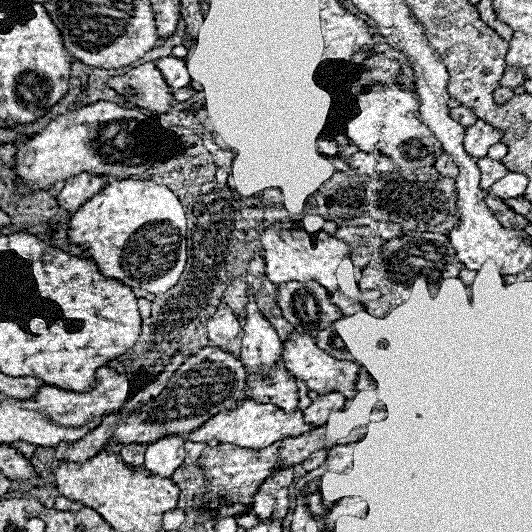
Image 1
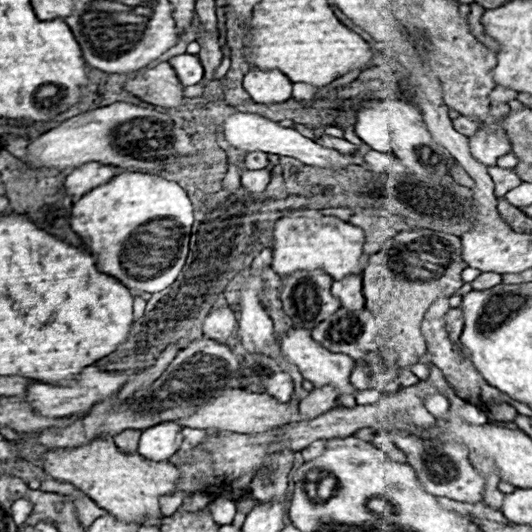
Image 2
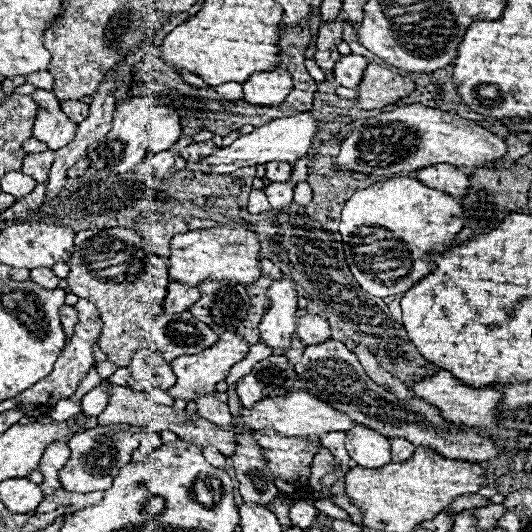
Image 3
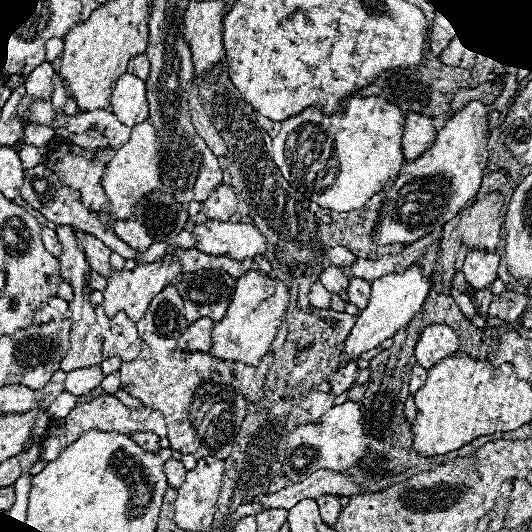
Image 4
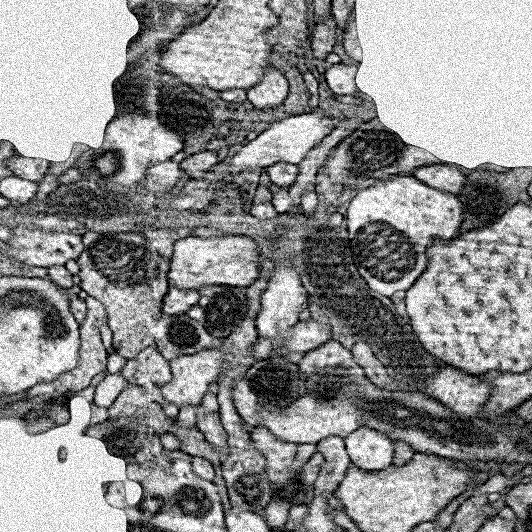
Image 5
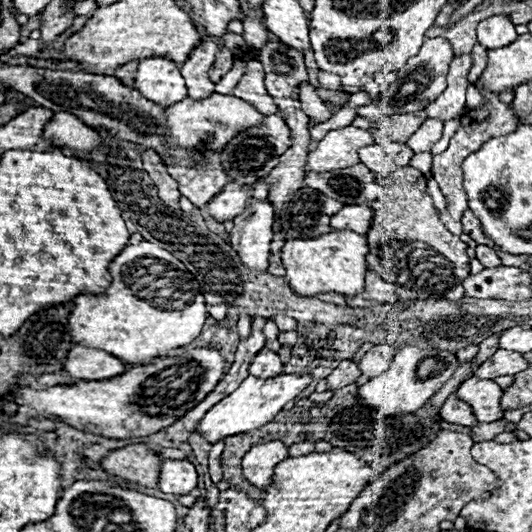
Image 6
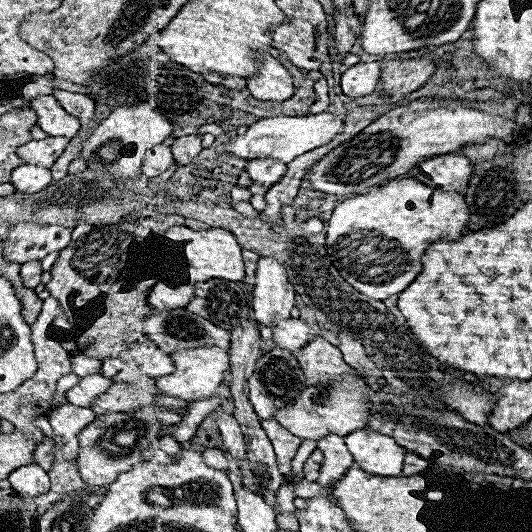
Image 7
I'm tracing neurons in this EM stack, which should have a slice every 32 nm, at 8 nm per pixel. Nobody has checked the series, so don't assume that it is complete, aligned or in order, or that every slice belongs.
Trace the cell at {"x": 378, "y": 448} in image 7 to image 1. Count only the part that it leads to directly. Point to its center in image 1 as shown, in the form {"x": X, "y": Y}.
{"x": 163, "y": 457}

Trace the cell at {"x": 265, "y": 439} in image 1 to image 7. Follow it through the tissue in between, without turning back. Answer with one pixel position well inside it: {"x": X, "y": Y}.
{"x": 341, "y": 407}

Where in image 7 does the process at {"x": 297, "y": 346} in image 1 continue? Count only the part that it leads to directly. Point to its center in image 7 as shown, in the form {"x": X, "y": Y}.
{"x": 201, "y": 372}

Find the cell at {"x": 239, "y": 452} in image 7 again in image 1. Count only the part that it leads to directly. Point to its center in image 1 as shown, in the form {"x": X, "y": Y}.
{"x": 324, "y": 408}

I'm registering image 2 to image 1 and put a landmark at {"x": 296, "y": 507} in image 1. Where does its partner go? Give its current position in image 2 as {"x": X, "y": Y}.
{"x": 295, "y": 494}

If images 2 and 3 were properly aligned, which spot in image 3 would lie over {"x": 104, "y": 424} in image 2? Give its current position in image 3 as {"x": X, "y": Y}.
{"x": 426, "y": 432}

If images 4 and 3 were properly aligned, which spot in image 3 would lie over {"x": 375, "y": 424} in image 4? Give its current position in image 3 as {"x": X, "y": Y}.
{"x": 168, "y": 104}

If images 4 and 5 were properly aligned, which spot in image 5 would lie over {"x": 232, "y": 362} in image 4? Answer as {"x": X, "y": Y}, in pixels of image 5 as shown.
{"x": 169, "y": 261}

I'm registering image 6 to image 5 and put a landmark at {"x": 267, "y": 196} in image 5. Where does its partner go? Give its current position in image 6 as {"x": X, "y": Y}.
{"x": 283, "y": 339}

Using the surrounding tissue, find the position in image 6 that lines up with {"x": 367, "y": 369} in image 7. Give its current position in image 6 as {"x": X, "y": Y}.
{"x": 156, "y": 171}

